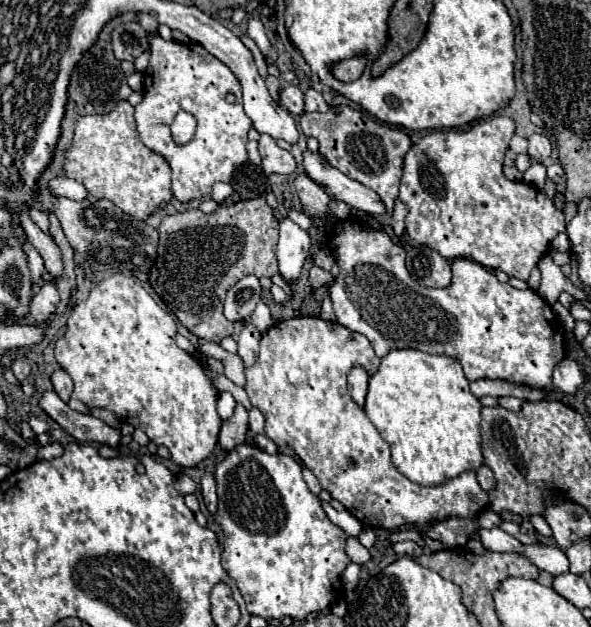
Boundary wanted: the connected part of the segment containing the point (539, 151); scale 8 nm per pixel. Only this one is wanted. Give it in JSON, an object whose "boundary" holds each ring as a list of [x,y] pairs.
{"boundary":[[[532,135],[528,137],[528,155],[532,161],[544,163],[552,153],[552,145],[544,135]]]}

